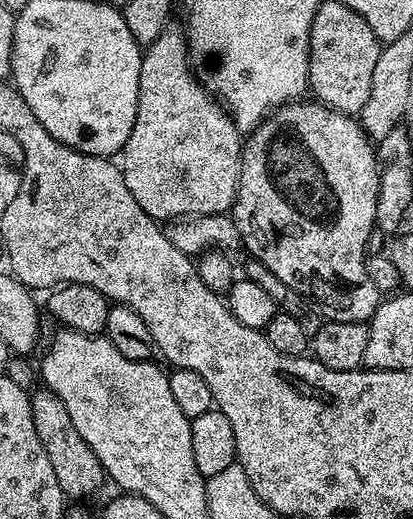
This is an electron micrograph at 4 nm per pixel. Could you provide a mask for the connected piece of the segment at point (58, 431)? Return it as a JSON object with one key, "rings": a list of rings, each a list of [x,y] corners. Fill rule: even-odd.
{"rings":[[[39,388],[31,394],[33,408],[33,425],[37,427],[37,436],[41,439],[41,448],[45,448],[45,456],[49,456],[49,464],[53,464],[53,473],[57,476],[57,484],[61,484],[64,495],[71,498],[87,498],[95,494],[105,483],[103,466],[97,460],[93,448],[85,444],[81,432],[73,425],[65,404],[54,391]]]}

